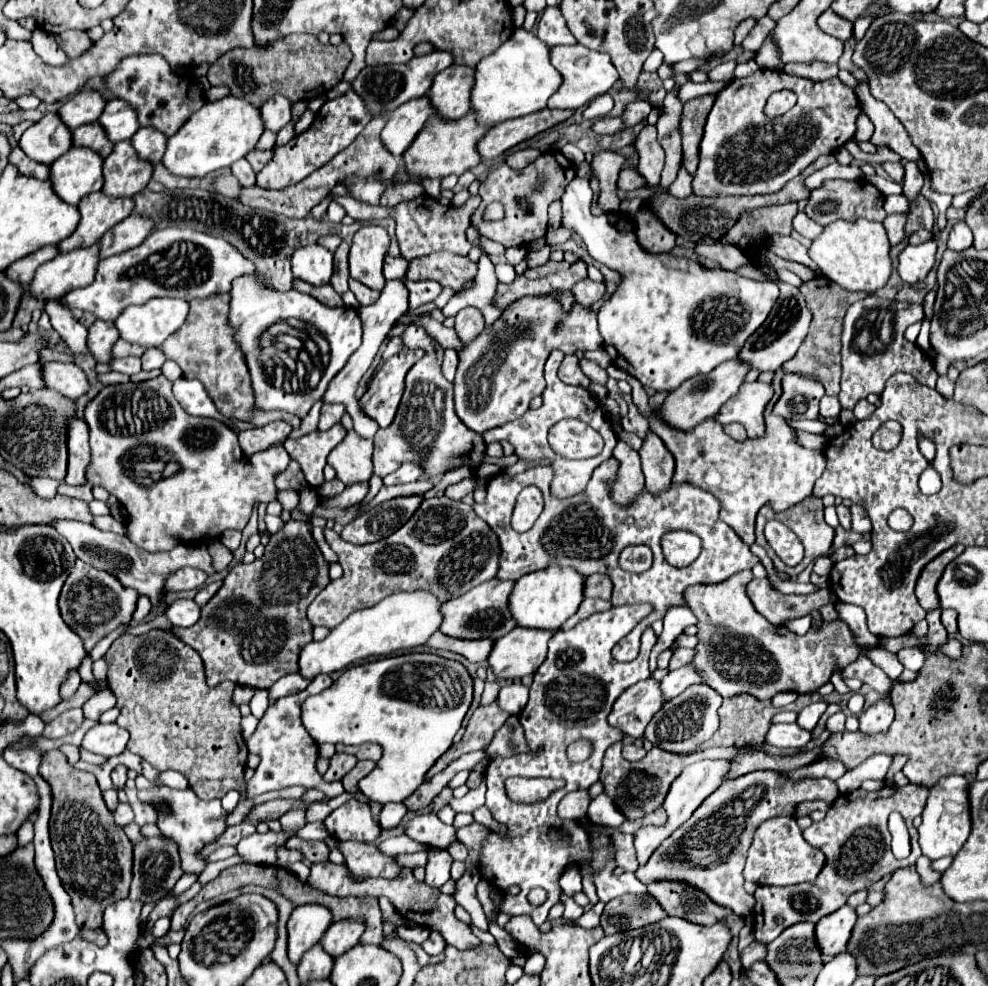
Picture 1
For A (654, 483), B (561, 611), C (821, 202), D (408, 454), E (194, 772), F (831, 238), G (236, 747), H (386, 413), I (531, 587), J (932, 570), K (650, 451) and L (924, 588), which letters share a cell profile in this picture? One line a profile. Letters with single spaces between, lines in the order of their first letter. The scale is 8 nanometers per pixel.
A K
B I
C
D
E G
F
H
J L

